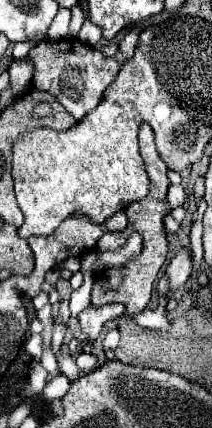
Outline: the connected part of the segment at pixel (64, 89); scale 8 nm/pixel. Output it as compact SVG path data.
M139 29L129 31L123 37L123 41L119 43L119 51L113 57L105 57L99 49L95 49L91 45L85 45L75 37L61 39L61 41L41 41L41 43L37 43L37 47L33 47L27 53L27 61L31 61L31 65L33 65L31 85L39 91L53 93L55 99L77 121L81 121L89 111L93 111L99 105L107 85L115 79L121 65L133 55L133 51L137 47L139 33L141 33Z

